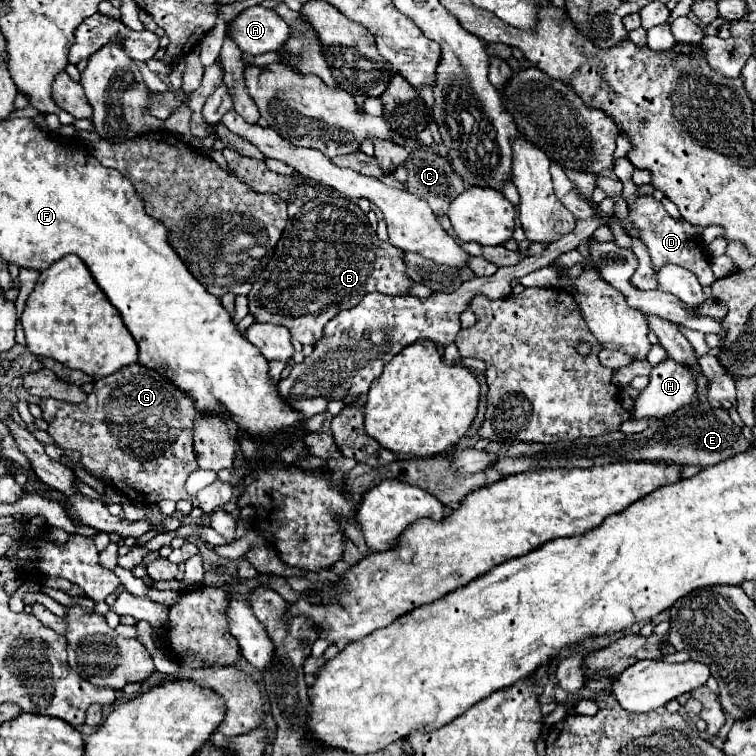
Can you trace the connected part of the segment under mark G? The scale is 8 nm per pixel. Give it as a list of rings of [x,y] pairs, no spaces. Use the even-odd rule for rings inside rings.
[[[138,363],[124,367],[120,373],[102,377],[94,383],[92,393],[84,403],[64,403],[58,399],[42,399],[40,407],[44,419],[48,421],[48,433],[62,449],[74,449],[82,457],[82,465],[88,473],[106,479],[130,499],[140,499],[138,503],[158,503],[160,499],[192,499],[184,483],[192,471],[198,469],[194,441],[192,441],[192,419],[196,407],[184,391],[174,383],[168,383],[158,371],[144,369]]]

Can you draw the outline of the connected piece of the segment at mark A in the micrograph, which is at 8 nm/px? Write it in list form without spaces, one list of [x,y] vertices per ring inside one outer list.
[[[264,5],[244,9],[232,23],[230,35],[248,55],[262,55],[268,51],[280,51],[288,41],[290,27],[286,21]]]

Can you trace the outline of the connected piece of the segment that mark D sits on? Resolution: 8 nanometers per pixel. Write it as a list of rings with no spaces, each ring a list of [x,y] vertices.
[[[644,195],[644,197],[638,197],[634,199],[630,205],[630,221],[624,225],[624,229],[628,227],[638,227],[640,229],[640,239],[646,243],[646,247],[650,249],[650,255],[652,255],[652,265],[654,265],[654,271],[660,269],[662,265],[666,263],[676,263],[676,265],[682,265],[686,269],[690,269],[702,287],[708,287],[716,281],[712,269],[710,269],[710,263],[708,259],[704,259],[704,251],[702,251],[702,241],[700,241],[700,235],[702,235],[702,229],[686,223],[686,221],[676,221],[668,215],[668,211],[664,209],[664,205],[660,201],[656,201],[652,195]]]

